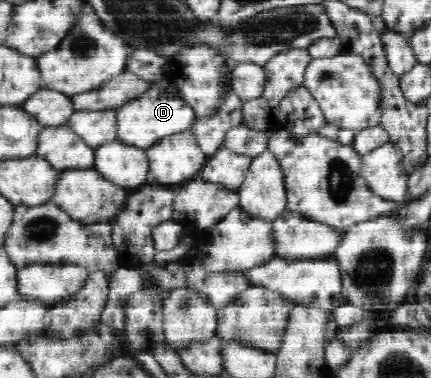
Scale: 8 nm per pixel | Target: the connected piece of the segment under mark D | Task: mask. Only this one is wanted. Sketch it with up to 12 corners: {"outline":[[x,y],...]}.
{"outline":[[166,78],[116,112],[141,149],[189,129],[194,109]]}

